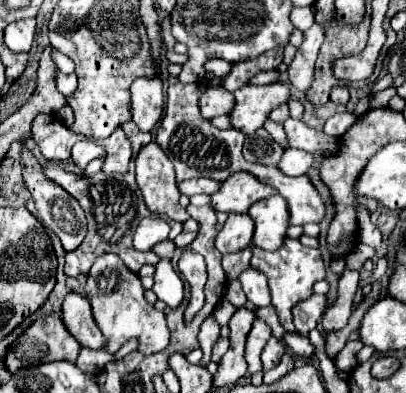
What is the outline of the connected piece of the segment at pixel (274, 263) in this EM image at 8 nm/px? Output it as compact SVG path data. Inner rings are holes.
M285 238L283 246L275 252L267 252L263 248L253 248L253 258L251 258L251 266L261 270L267 278L269 278L269 288L271 288L271 296L273 296L273 306L277 310L277 316L279 316L279 322L281 326L291 332L291 334L297 334L295 332L295 326L293 326L293 306L307 300L311 294L313 294L313 284L317 280L323 280L325 278L325 262L321 258L321 252L315 250L315 248L305 248L299 240L293 240L293 238Z

